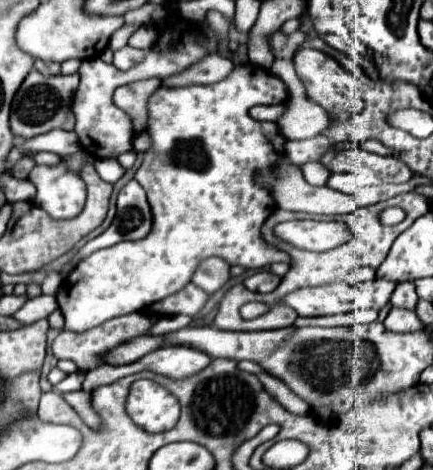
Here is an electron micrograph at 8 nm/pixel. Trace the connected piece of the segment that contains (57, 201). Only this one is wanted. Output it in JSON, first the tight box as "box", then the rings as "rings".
{"box":[29,162,85,220],"rings":[[[61,162],[59,166],[35,166],[29,174],[29,180],[37,186],[35,204],[41,206],[51,218],[67,220],[67,218],[75,218],[83,210],[83,206],[85,206],[85,182],[77,174],[71,174],[65,168],[65,162]]]}

